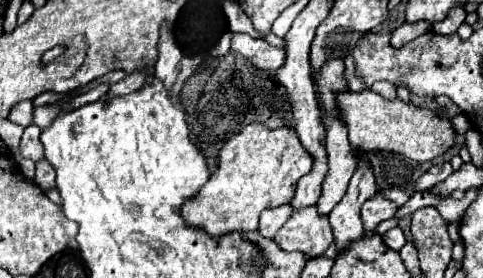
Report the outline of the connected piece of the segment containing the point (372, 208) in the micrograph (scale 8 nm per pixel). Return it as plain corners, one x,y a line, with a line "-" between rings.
375,194
373,198
369,198
363,208
361,208
361,218
363,218
363,226
367,232
371,232
379,222
393,218
397,212
397,204
383,198
381,194

